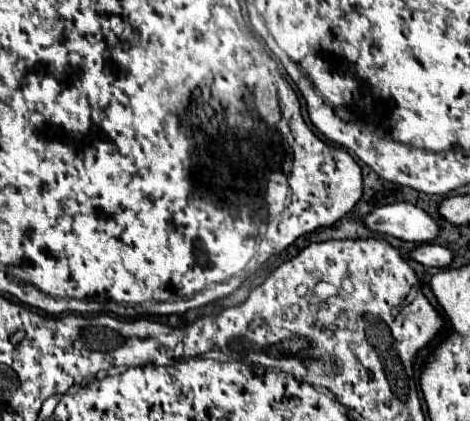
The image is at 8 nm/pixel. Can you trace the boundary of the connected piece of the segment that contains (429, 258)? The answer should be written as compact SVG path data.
M420 245L416 247L410 257L426 267L448 267L454 259L454 253L442 245Z

